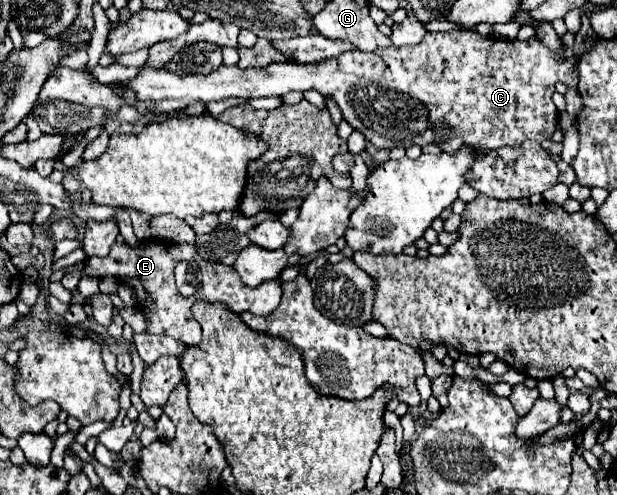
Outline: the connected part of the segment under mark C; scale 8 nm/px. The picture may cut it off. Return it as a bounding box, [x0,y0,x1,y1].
[128,29,578,153]

